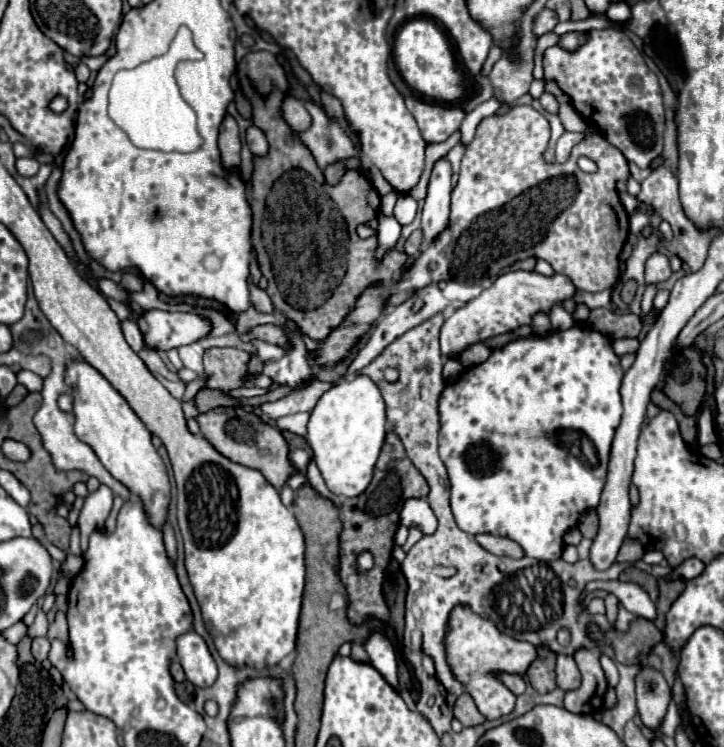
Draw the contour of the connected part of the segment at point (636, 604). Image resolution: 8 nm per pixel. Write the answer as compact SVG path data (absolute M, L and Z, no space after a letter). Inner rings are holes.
M594 581L586 585L584 591L579 597L580 601L584 601L588 594L603 589L614 593L620 601L620 605L624 605L624 609L628 609L630 613L634 613L636 617L644 617L648 621L656 621L656 609L654 603L650 601L648 593L634 585L634 583L622 583L622 581Z

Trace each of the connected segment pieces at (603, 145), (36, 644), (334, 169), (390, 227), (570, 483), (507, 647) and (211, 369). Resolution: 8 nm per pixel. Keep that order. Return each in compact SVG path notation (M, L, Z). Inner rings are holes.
M516 105L502 115L492 115L482 119L476 129L474 141L468 145L464 153L460 179L452 191L452 213L450 213L448 233L442 233L432 245L428 245L426 251L420 253L414 265L402 273L402 277L386 291L384 297L380 295L384 289L382 285L372 285L368 293L362 293L360 301L356 303L356 309L348 315L344 325L340 325L340 329L334 329L316 351L316 363L326 365L340 361L348 353L348 349L354 347L356 341L366 331L370 331L370 327L384 315L388 305L402 303L412 291L438 281L460 281L476 285L484 277L502 275L506 267L512 267L516 261L528 257L548 261L556 273L570 277L576 289L588 293L610 289L620 277L618 255L628 237L628 213L624 211L616 193L616 181L624 181L628 177L628 161L616 147L608 145L608 141L602 135L588 135L572 149L570 159L566 163L548 165L544 161L548 137L550 137L548 121L532 105ZM580 155L590 157L600 171L592 175L580 171L580 167L576 165ZM544 181L548 181L548 187L538 187Z
M38 637L32 641L32 655L38 659L38 661L44 661L48 659L48 653L50 653L50 645L48 645L48 639L44 637Z
M342 161L328 165L328 167L324 169L324 177L326 177L326 183L328 183L328 185L336 185L336 183L340 181L340 177L344 175L344 171L346 171L346 165L344 165Z
M378 217L378 231L376 231L376 237L378 237L378 247L374 251L374 257L378 261L382 261L398 243L400 239L400 231L402 231L402 225L394 219L394 217Z
M576 323L570 329L564 331L552 331L546 337L528 337L528 339L516 339L506 343L500 349L494 349L488 361L470 367L458 381L446 385L442 397L440 397L440 457L448 469L450 477L450 505L454 519L458 527L470 535L478 533L490 533L490 535L500 535L516 541L528 557L540 559L540 561L554 561L562 555L562 535L576 527L578 519L582 513L588 509L598 507L600 493L606 483L608 475L608 459L610 459L610 449L614 441L614 433L620 425L622 417L622 395L620 395L620 385L624 379L624 369L620 367L620 357L612 349L612 341L608 335L592 329L590 325L580 325Z
M456 607L452 611L452 633L448 633L448 665L452 665L452 673L456 673L458 681L464 683L466 691L472 695L478 711L486 719L500 719L502 715L512 713L517 697L500 681L492 677L494 671L520 673L524 675L532 661L538 659L538 649L524 641L512 641L512 637L504 637L492 621L484 621L474 613L468 613L464 607Z
M236 347L208 349L204 355L206 387L224 393L244 387L244 377L248 375L250 357L252 355L248 351Z

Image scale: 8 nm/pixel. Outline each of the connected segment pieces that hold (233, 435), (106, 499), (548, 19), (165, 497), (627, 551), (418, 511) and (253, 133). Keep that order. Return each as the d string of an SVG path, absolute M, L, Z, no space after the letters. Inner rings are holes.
M218 407L208 413L202 413L202 417L198 421L200 421L200 425L204 425L204 429L200 429L200 433L216 447L218 453L222 453L224 457L228 457L234 463L260 471L268 479L268 483L272 487L276 487L278 491L282 491L282 487L288 483L288 479L292 475L300 473L288 459L288 443L282 437L282 433L276 427L270 427L268 423L264 423L254 413L240 415L240 407ZM216 421L220 421L220 429L212 429L212 425L216 425Z
M100 485L98 491L94 491L86 497L84 507L80 511L80 517L78 517L78 527L82 531L82 541L86 541L88 535L94 529L104 527L104 521L106 521L108 513L112 511L112 499L114 499L114 493L106 485Z
M550 9L540 11L540 13L536 15L536 19L534 19L534 27L532 27L534 37L542 37L542 35L550 33L550 31L556 27L556 23L558 23L558 17L556 17L554 11L550 11Z
M84 359L68 361L66 385L72 395L74 433L78 435L78 439L92 447L92 451L112 473L112 477L128 485L128 489L132 489L132 493L142 499L152 525L162 527L168 515L170 481L164 461L156 453L152 445L152 435L148 433L144 423L132 411L128 401L112 387L112 383L108 383L108 379Z
M626 539L626 543L622 545L616 561L618 561L618 563L634 563L634 561L638 561L642 555L644 555L642 545L636 543L636 541L632 541L632 539Z
M412 499L404 503L404 509L400 511L400 523L406 527L416 527L424 535L436 533L438 521L436 515L432 513L430 505L424 499Z
M250 125L250 127L246 129L246 143L248 143L248 147L250 147L250 151L252 151L254 155L264 155L264 153L268 153L268 141L266 141L262 129L258 129L256 125Z

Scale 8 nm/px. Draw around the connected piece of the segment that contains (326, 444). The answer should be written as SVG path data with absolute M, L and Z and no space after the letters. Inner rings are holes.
M364 375L334 385L316 403L306 439L312 447L314 461L334 495L358 497L364 493L372 481L374 465L386 439L386 407L378 387Z

